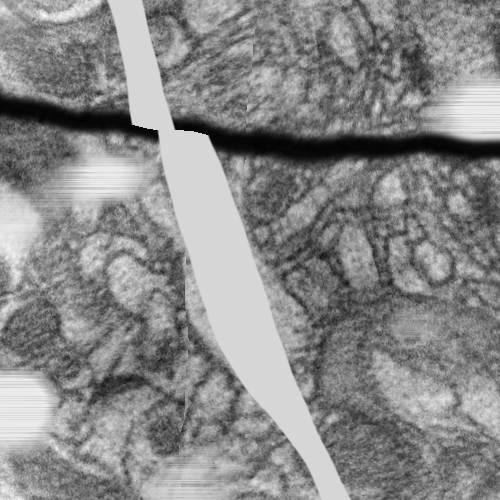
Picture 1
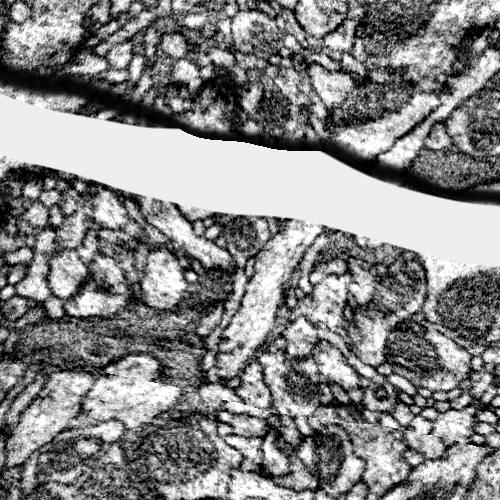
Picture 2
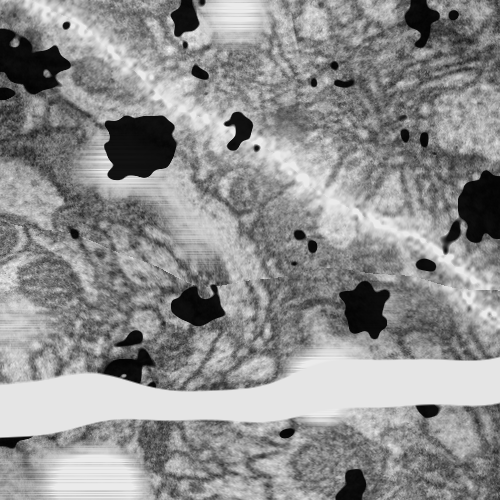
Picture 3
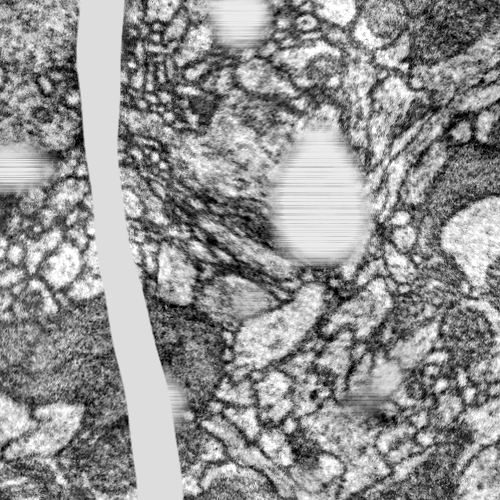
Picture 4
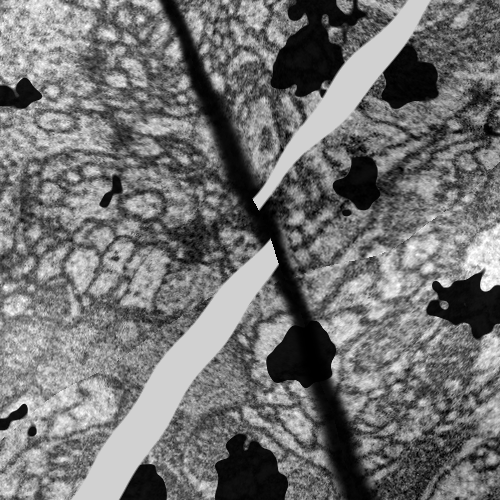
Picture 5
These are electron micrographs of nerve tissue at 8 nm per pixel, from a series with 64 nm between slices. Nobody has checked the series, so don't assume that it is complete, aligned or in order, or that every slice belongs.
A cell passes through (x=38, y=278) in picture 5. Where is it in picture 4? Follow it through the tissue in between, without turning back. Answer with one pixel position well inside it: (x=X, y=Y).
(x=36, y=250)

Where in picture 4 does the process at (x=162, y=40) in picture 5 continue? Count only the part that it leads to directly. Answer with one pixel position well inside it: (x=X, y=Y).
(x=177, y=28)

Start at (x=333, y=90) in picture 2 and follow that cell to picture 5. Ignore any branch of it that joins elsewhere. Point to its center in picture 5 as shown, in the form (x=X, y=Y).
(x=353, y=136)

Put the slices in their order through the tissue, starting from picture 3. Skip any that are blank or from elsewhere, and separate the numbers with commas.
3, 2, 1, 4, 5

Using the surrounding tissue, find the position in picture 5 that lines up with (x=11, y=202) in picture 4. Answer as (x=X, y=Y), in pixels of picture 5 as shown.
(x=27, y=201)

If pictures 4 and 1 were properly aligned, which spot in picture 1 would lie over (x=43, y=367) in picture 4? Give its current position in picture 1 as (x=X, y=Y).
(x=449, y=357)

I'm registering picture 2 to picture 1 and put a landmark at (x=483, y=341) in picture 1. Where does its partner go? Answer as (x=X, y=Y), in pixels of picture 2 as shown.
(x=20, y=354)

